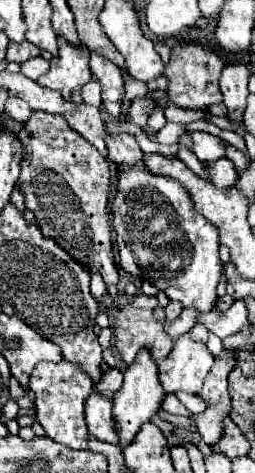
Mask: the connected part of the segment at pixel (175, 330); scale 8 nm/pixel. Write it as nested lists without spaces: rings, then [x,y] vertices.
[[[185,308],[175,322],[171,322],[171,324],[167,322],[167,324],[165,324],[165,332],[171,336],[171,340],[177,340],[177,338],[183,336],[185,332],[189,332],[191,326],[195,326],[195,318],[197,318],[197,310]]]

